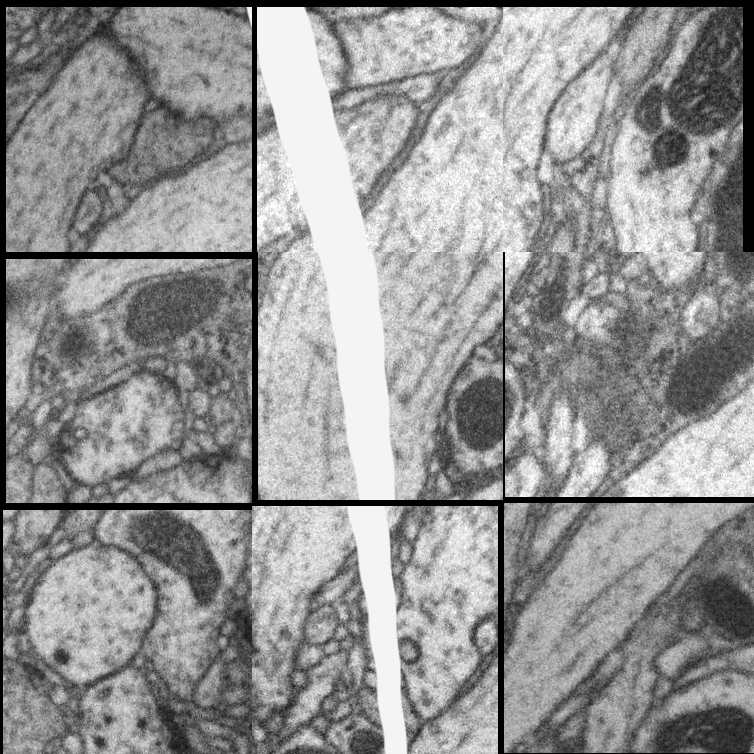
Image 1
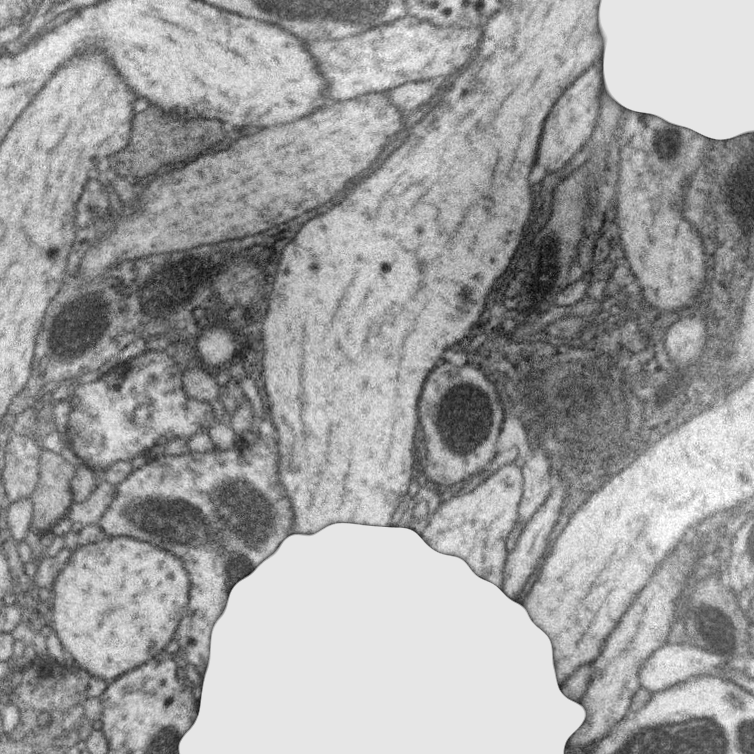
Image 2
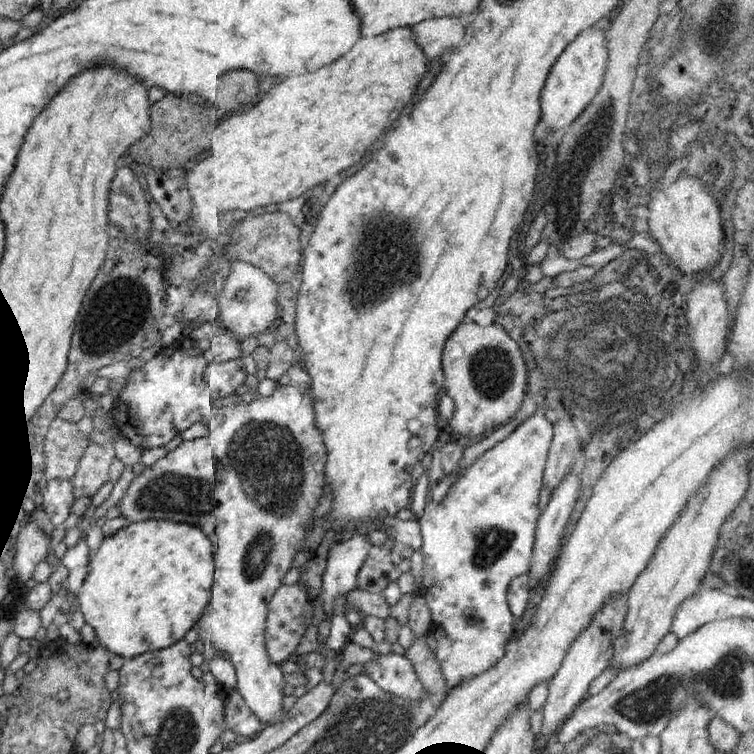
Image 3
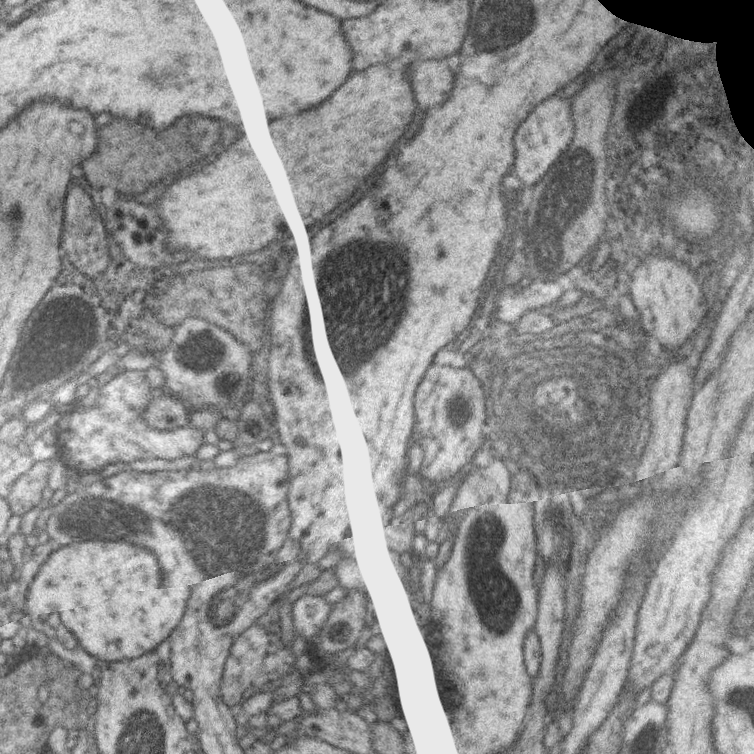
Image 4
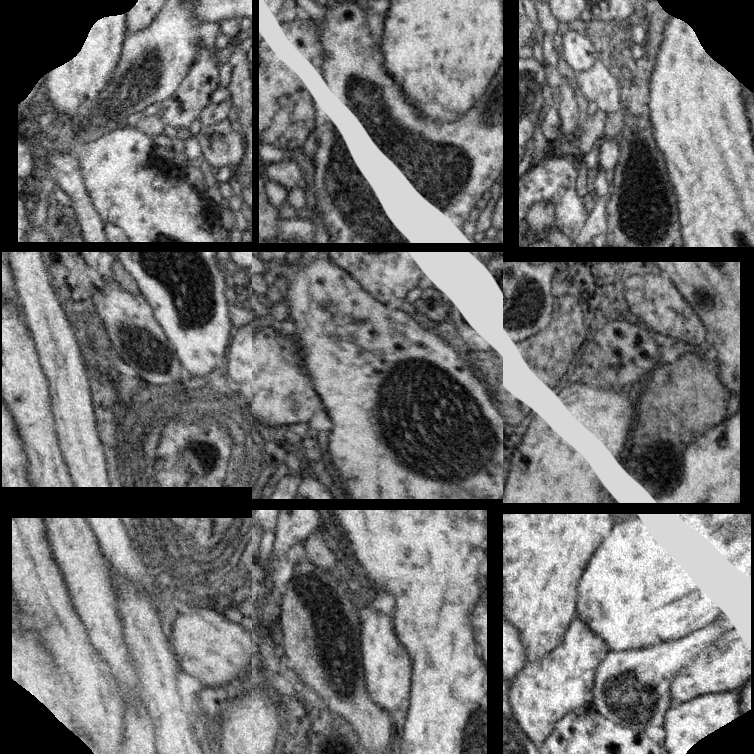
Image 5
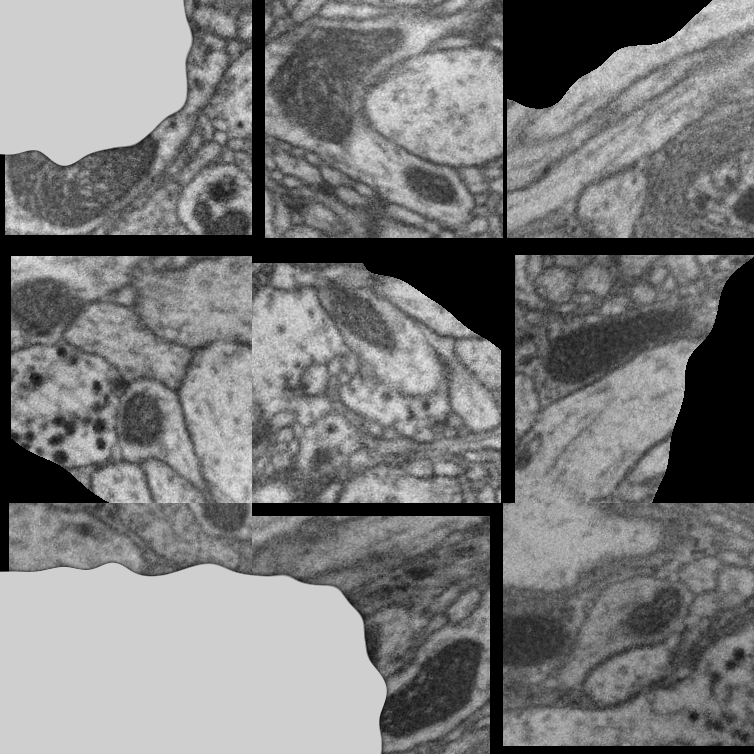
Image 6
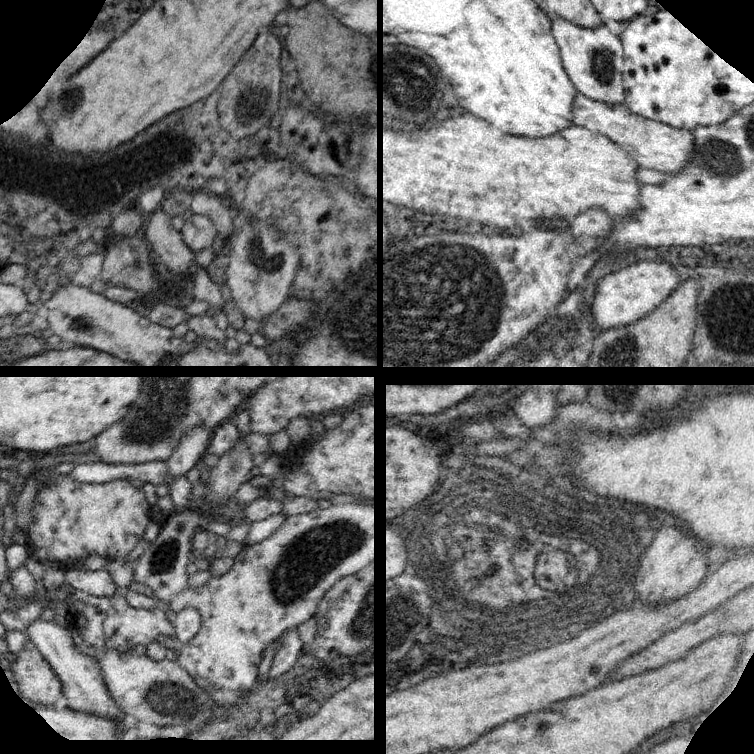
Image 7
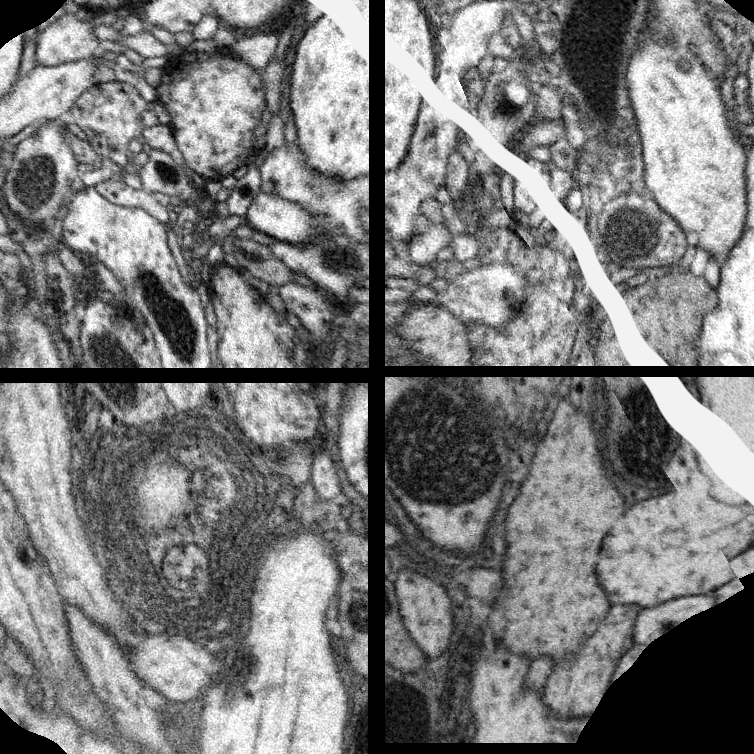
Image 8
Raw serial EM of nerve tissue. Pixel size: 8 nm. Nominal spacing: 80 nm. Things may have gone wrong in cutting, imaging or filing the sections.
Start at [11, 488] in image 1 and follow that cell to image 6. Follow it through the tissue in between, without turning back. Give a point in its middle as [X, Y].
[679, 259]

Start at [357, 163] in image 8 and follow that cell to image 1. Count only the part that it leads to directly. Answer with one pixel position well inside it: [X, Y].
[88, 617]

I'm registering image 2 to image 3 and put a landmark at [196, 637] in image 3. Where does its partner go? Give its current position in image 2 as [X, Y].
[181, 649]

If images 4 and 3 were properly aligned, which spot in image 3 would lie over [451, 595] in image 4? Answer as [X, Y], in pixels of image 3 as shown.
[443, 542]

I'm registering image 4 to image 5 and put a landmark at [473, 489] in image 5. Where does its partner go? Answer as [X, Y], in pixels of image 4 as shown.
[385, 221]

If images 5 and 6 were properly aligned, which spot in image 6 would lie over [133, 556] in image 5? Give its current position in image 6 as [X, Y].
[686, 131]

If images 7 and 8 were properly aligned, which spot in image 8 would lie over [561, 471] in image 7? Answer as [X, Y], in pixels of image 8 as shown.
[286, 565]

